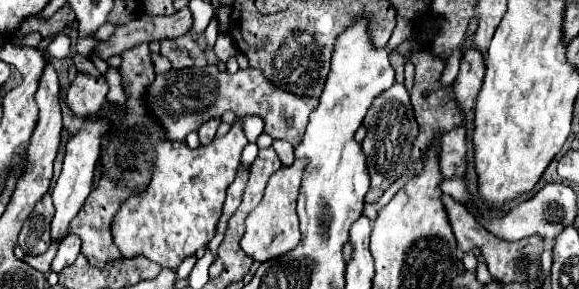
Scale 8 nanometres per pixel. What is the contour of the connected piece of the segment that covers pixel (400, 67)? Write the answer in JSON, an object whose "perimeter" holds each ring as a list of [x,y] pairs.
{"perimeter":[[[393,52],[393,54],[391,54],[391,66],[393,66],[393,70],[395,71],[395,81],[403,84],[405,56],[403,56],[403,54],[397,54],[397,52]]]}

